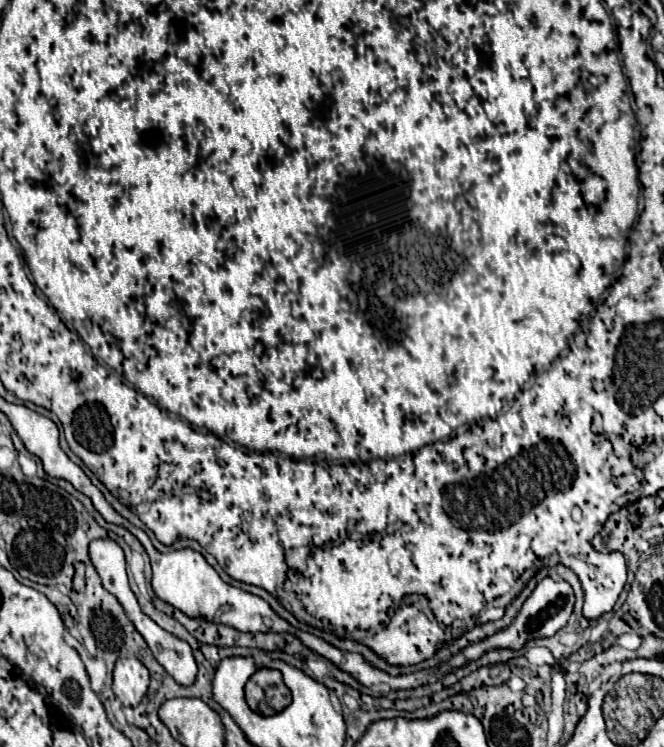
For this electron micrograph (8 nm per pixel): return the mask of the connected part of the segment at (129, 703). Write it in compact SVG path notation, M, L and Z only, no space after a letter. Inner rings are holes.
M124 657L116 661L112 691L124 707L136 707L146 695L148 683L150 683L148 669L138 659Z

